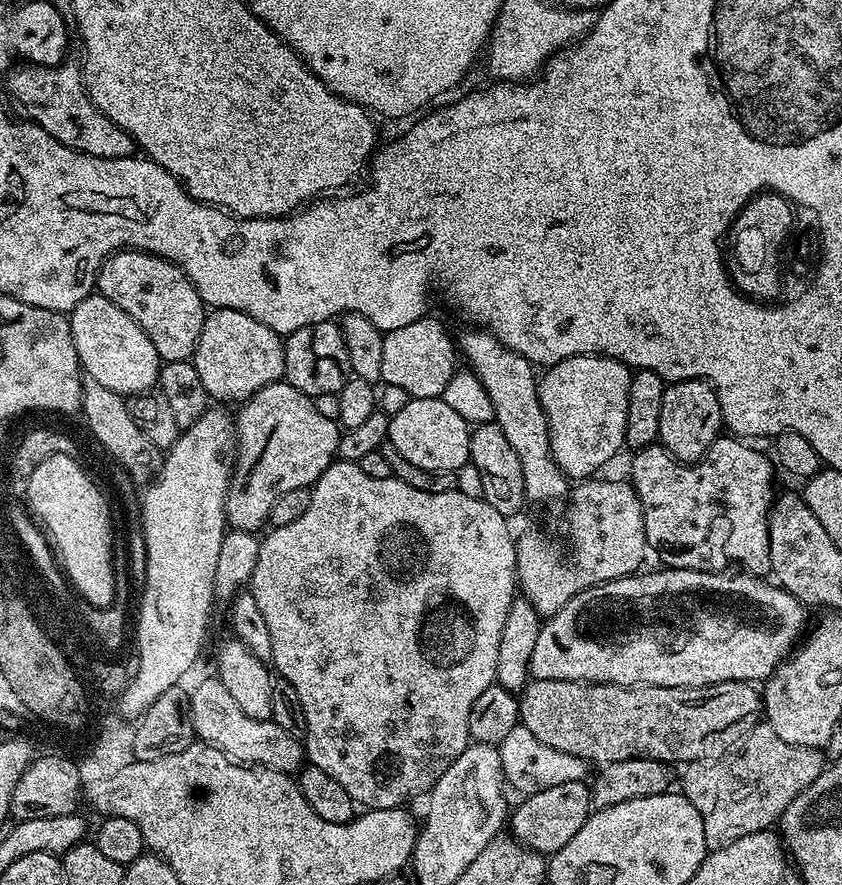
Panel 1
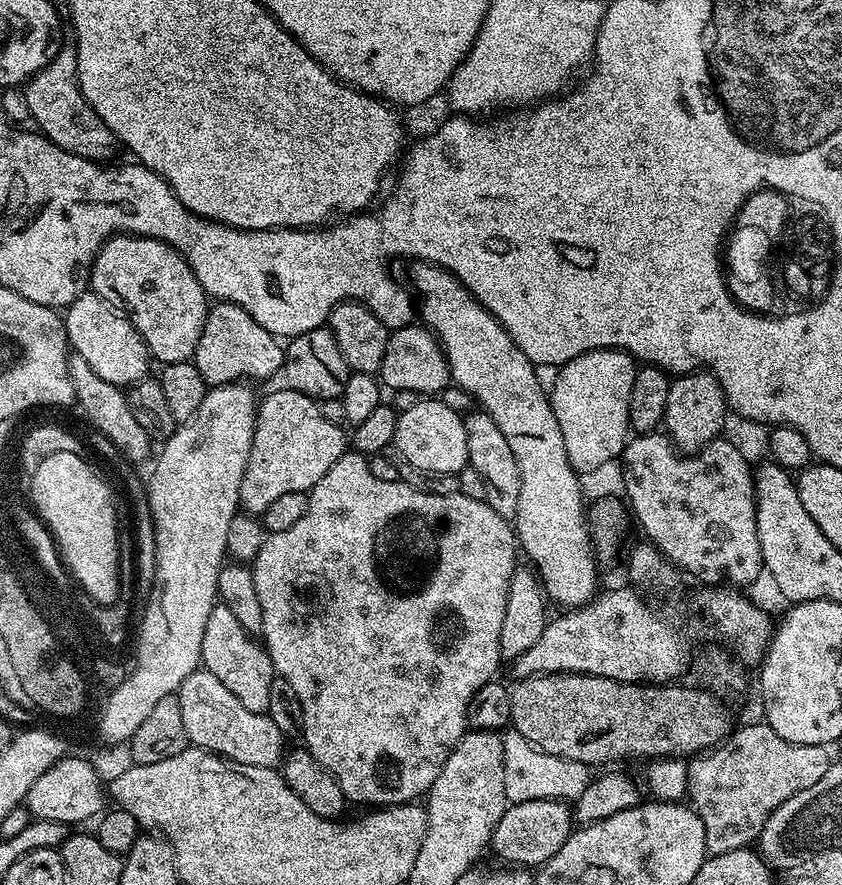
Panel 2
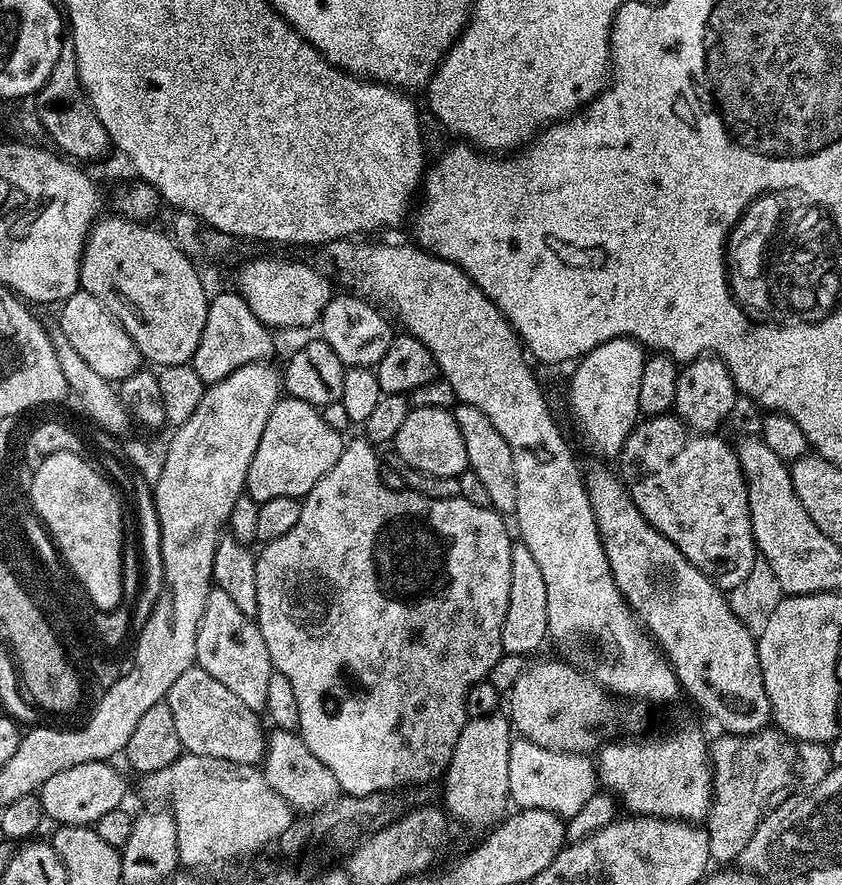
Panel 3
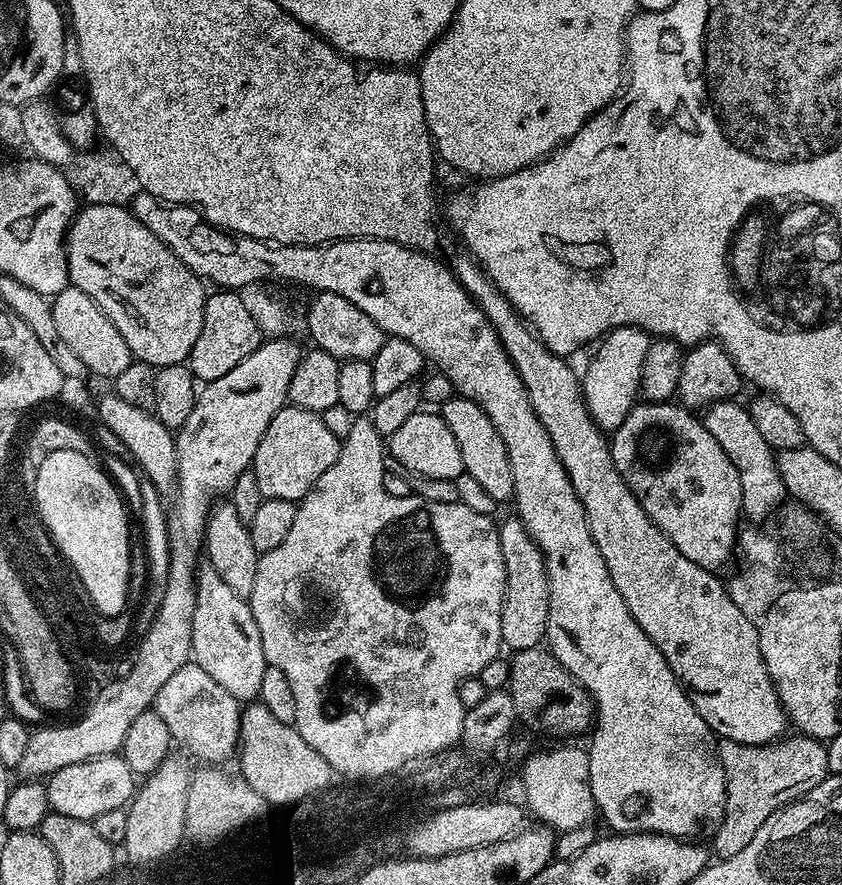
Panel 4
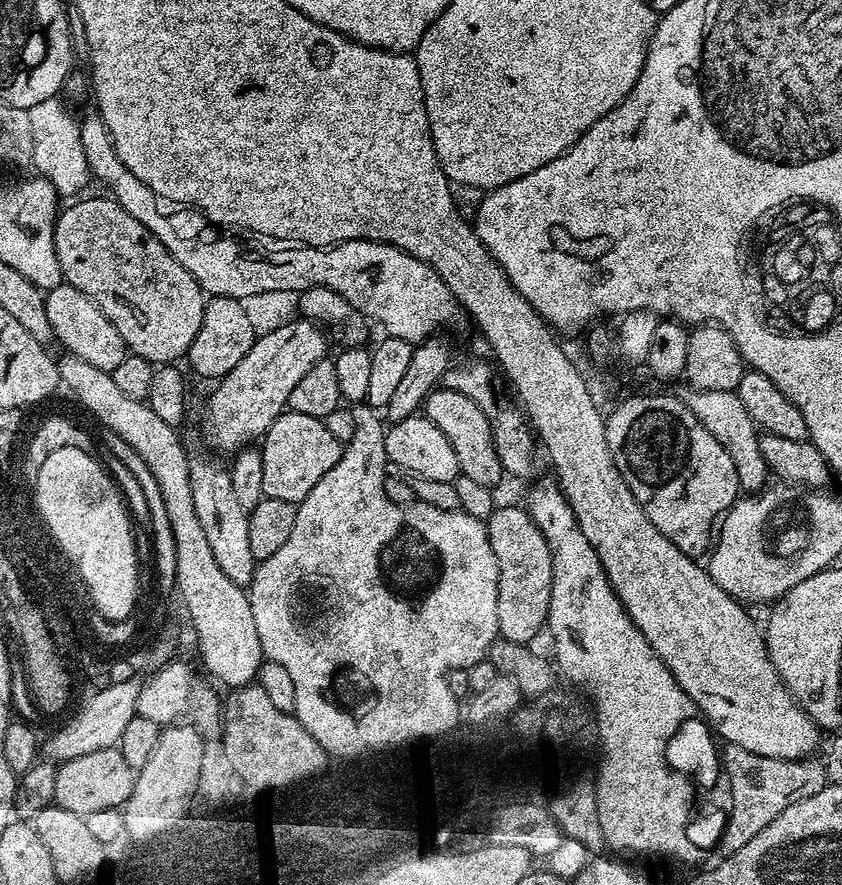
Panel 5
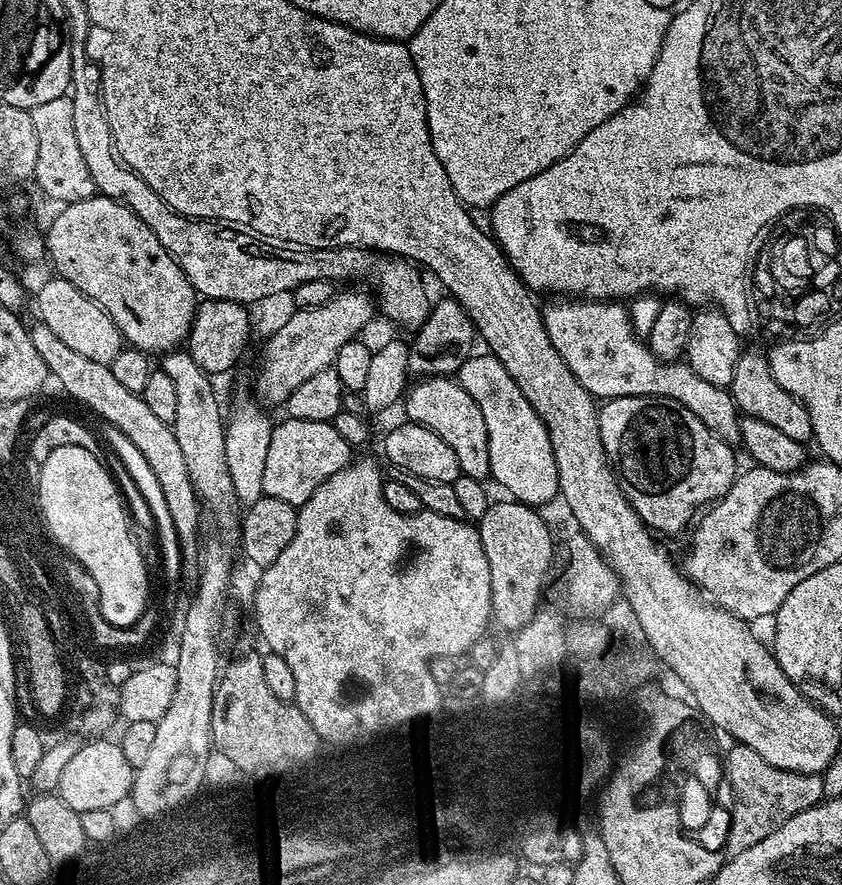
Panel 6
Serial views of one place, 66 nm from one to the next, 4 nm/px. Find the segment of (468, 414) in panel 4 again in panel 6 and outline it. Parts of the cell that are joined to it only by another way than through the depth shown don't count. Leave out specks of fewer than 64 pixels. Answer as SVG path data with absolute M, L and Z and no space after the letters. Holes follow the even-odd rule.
M425 376L417 379L407 389L402 400L402 409L409 421L426 426L426 430L434 430L442 442L454 450L458 457L460 475L475 480L487 481L491 477L490 470L490 438L486 435L486 421L482 419L482 410L478 410L478 402L470 398L465 385L455 384L455 379L447 376Z

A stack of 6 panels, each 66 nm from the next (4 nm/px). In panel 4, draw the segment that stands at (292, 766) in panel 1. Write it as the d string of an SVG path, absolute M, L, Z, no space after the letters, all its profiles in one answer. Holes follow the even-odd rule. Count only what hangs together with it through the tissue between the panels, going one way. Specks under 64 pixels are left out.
M195 662L183 664L174 670L174 678L158 690L154 710L170 729L173 741L189 748L200 762L224 762L227 756L235 757L240 742L241 701L235 700L202 666Z

